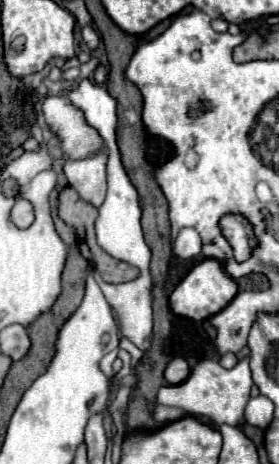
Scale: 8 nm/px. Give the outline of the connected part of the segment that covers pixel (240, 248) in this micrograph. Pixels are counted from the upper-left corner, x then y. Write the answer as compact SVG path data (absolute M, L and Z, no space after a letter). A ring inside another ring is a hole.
M224 216L220 222L222 234L234 248L234 258L238 262L246 260L250 256L250 250L254 246L254 234L248 222L242 216Z

